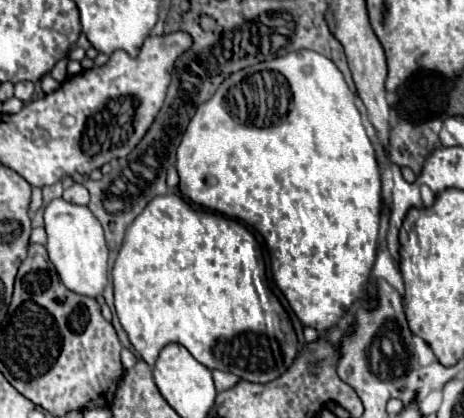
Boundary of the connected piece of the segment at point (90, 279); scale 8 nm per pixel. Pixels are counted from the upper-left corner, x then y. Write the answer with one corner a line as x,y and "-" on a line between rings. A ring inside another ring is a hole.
55,198
45,206
45,230
47,230
47,252
49,260
59,272
59,278
77,294
95,298
107,284
107,246
99,220
87,206
71,204
63,198

